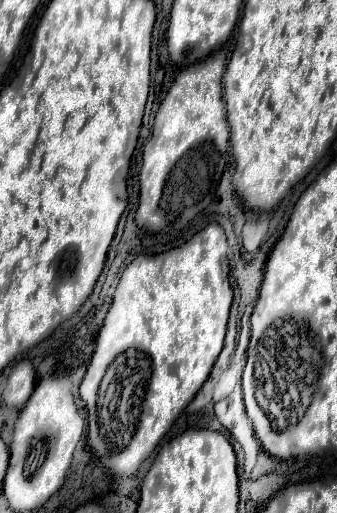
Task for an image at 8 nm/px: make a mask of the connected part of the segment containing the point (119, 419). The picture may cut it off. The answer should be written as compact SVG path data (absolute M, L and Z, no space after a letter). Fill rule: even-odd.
M208 224L182 246L156 256L138 256L122 272L112 306L98 332L94 356L80 384L80 398L88 410L88 444L112 474L122 478L134 476L138 466L152 454L178 414L206 382L224 346L228 312L232 306L226 252L228 244L224 230L218 224ZM132 404L140 404L140 410L132 410Z

